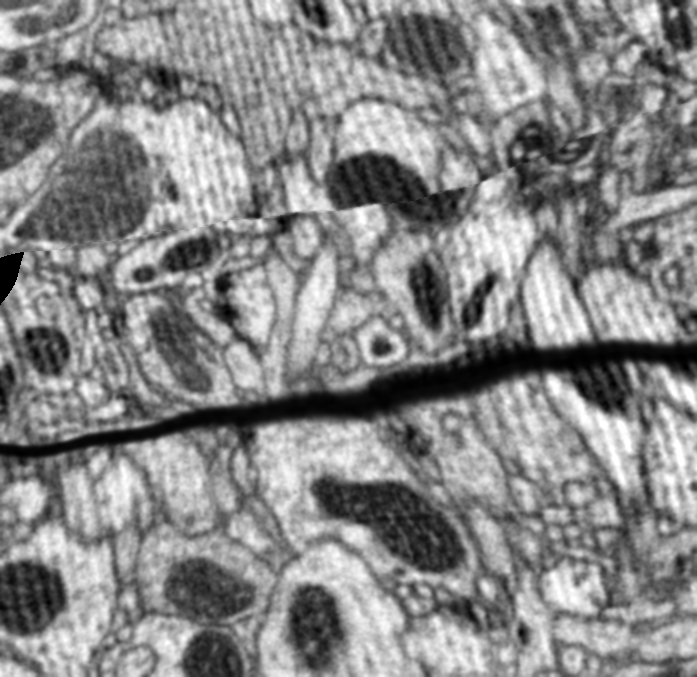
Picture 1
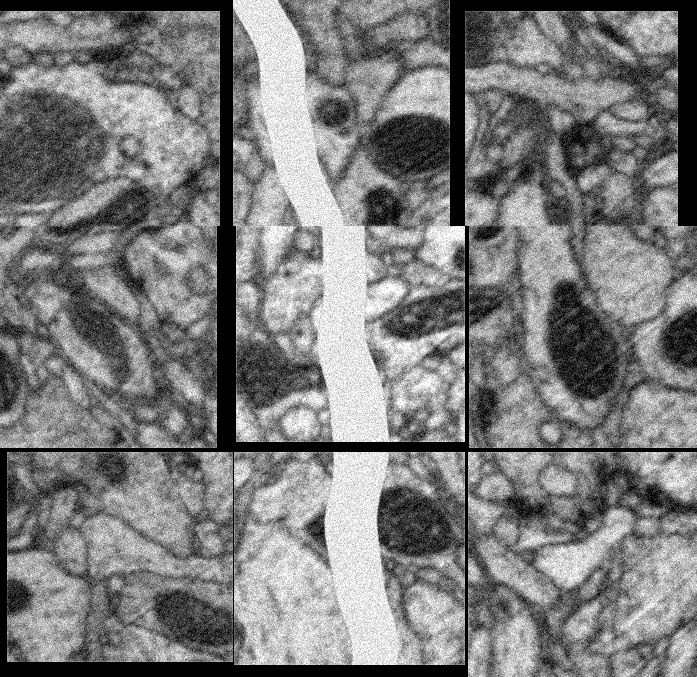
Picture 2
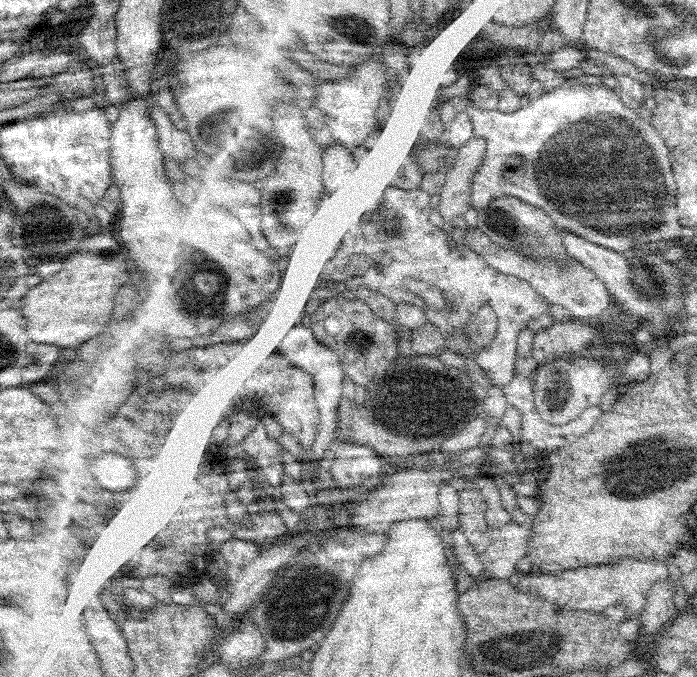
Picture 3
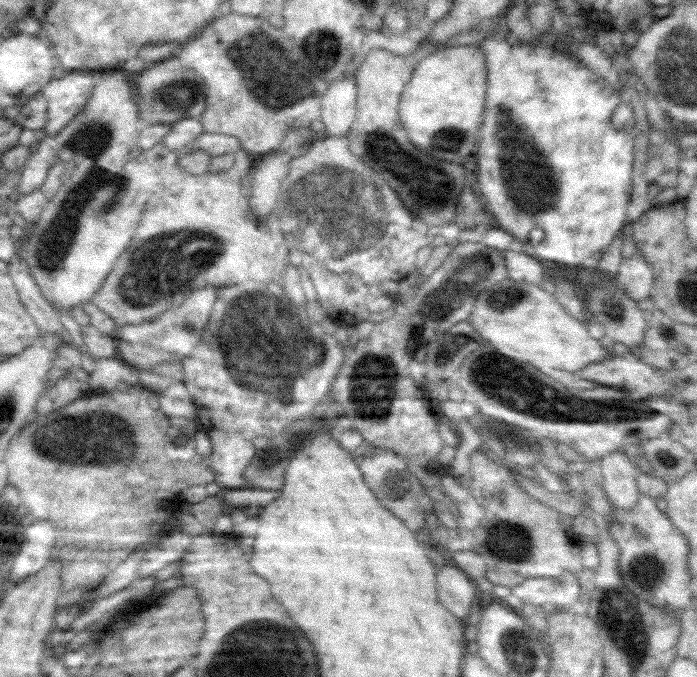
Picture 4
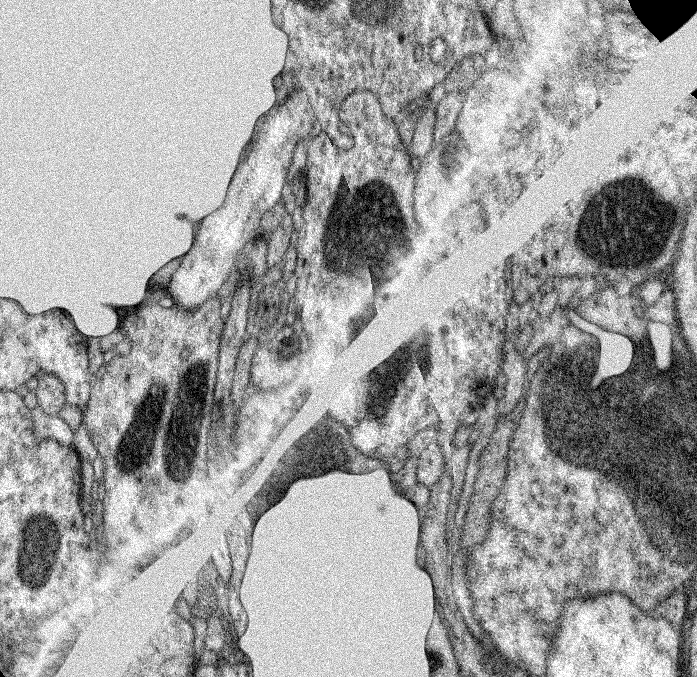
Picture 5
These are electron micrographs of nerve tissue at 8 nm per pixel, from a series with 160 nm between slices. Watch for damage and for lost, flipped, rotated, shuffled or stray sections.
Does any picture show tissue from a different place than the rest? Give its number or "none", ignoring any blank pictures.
5

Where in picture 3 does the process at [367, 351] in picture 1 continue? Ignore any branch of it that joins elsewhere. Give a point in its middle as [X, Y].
[298, 346]

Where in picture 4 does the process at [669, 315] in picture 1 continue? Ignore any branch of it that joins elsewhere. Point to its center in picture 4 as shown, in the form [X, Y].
[526, 322]

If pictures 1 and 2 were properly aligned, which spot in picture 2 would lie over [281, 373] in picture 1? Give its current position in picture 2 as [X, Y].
[209, 348]

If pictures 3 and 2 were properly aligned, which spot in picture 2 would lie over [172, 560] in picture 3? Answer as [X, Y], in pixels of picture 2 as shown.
[539, 510]

